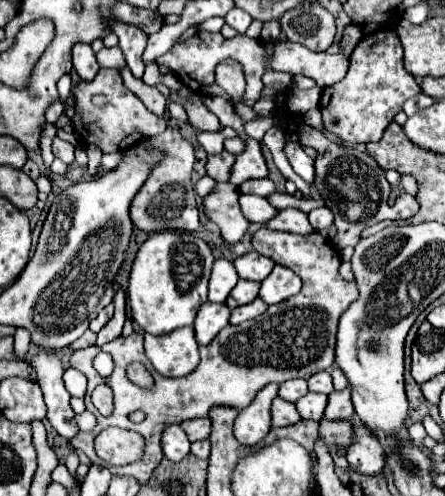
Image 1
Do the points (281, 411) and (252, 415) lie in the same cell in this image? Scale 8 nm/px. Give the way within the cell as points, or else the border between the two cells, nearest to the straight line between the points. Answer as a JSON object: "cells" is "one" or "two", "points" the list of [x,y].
{"cells":"two","points":[[272,426],[272,403],[273,400],[276,397],[278,397]]}

